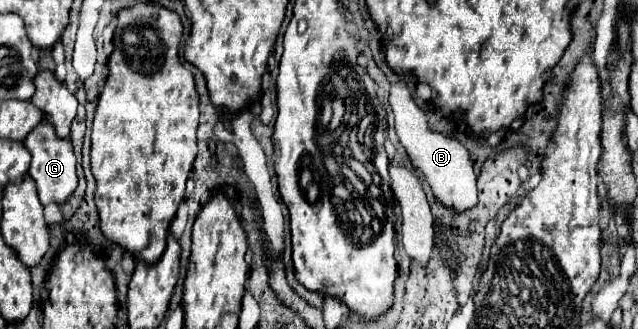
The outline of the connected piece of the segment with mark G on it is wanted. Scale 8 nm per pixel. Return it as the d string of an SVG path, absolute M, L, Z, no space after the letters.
M49 121L39 123L39 127L35 127L35 131L31 131L31 135L27 135L25 139L25 147L31 153L31 169L29 175L35 179L37 183L37 193L43 205L47 203L63 203L77 187L77 173L75 173L75 153L73 153L73 145L71 139L61 139L55 133L55 127Z

